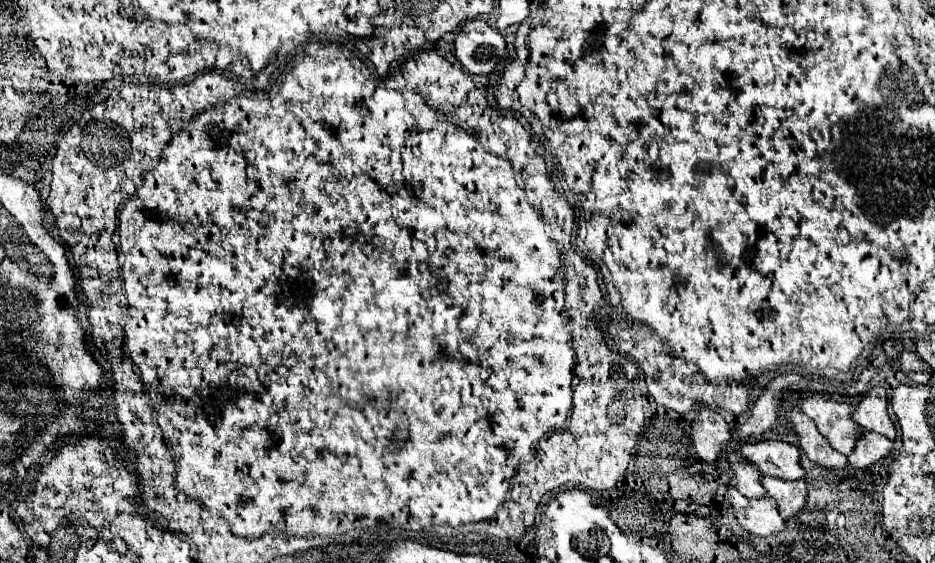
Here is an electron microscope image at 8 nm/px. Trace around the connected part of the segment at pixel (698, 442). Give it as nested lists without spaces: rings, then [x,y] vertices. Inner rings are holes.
[[[700,407],[690,435],[698,457],[706,463],[716,463],[724,453],[726,443],[732,439],[730,425],[724,421],[720,411],[710,407]]]

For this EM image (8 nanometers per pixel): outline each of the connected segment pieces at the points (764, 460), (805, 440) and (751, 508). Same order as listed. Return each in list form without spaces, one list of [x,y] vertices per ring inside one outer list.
[[[760,441],[746,443],[738,449],[748,461],[758,465],[764,475],[784,481],[804,479],[806,471],[800,465],[800,449],[784,441]]]
[[[798,409],[792,411],[792,423],[794,423],[794,431],[800,437],[800,447],[806,451],[812,463],[822,467],[836,467],[836,469],[848,465],[846,455],[838,453],[836,449],[830,449],[830,443],[818,433],[814,421],[810,421],[810,417],[806,417],[802,411]]]
[[[728,489],[726,499],[732,503],[734,515],[738,523],[760,537],[768,537],[772,533],[780,533],[786,529],[786,521],[778,513],[778,505],[770,499],[748,499],[738,489]]]

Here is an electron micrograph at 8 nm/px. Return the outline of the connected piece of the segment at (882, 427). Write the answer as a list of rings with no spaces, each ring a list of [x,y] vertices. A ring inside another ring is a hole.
[[[876,387],[876,389],[870,389],[864,397],[864,401],[858,405],[856,413],[854,413],[854,419],[864,427],[864,429],[870,429],[870,431],[876,431],[876,433],[882,433],[886,439],[894,441],[896,437],[896,429],[890,425],[886,425],[890,419],[886,417],[886,393],[882,395],[882,387]]]

